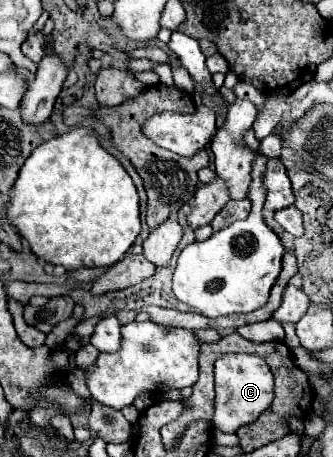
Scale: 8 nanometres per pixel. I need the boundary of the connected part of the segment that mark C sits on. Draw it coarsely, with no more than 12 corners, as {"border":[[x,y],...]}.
{"border":[[254,354],[216,360],[212,428],[254,422],[274,400],[268,364]]}

